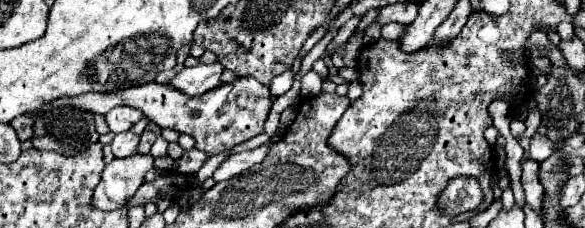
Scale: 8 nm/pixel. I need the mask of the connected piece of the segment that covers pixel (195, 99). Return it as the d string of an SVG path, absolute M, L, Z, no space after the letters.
M239 78L231 84L221 84L201 96L189 96L181 90L175 90L169 84L165 86L143 84L129 90L89 92L75 98L59 98L53 104L47 104L41 110L37 110L35 116L49 108L59 108L59 106L75 106L83 110L93 110L93 114L107 114L115 106L131 106L131 108L141 110L149 120L157 122L161 128L173 128L181 134L193 136L197 142L197 148L213 156L263 132L263 124L271 110L271 92L269 92L269 86L261 86L253 78Z

